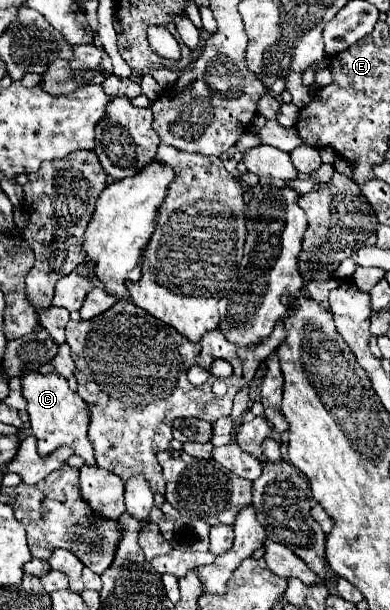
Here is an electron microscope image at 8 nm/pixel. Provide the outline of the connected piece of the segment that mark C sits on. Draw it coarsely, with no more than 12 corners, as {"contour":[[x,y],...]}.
{"contour":[[23,373],[41,457],[67,445],[95,467],[89,405],[55,373]]}

